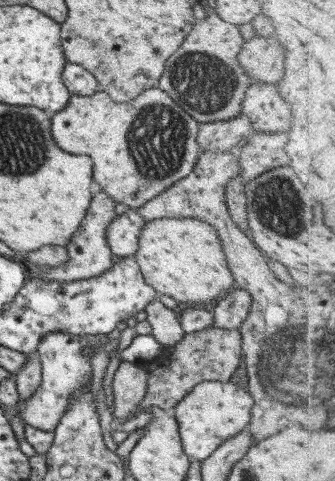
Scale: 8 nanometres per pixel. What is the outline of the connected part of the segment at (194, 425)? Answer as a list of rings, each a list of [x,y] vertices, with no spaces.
[[[202,381],[196,383],[176,405],[170,409],[177,422],[182,451],[192,460],[204,461],[228,437],[245,430],[250,419],[252,399],[245,386],[230,381]]]

